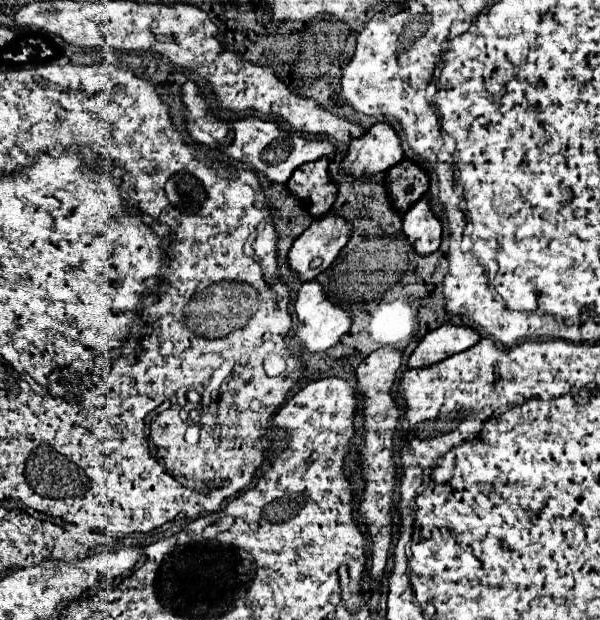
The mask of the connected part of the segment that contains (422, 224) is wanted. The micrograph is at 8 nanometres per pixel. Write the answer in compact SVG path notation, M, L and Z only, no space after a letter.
M420 198L402 218L402 232L412 244L414 252L428 256L438 250L442 240L442 224L432 216L428 200Z

